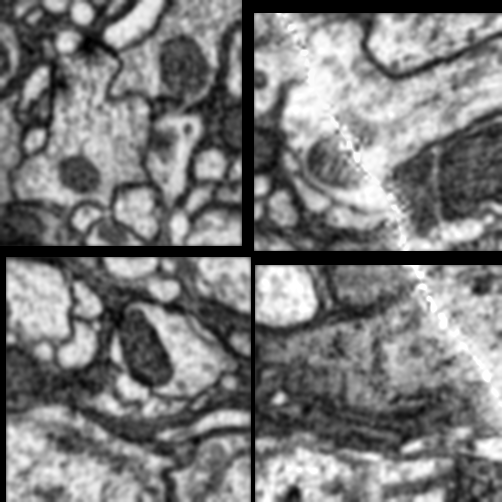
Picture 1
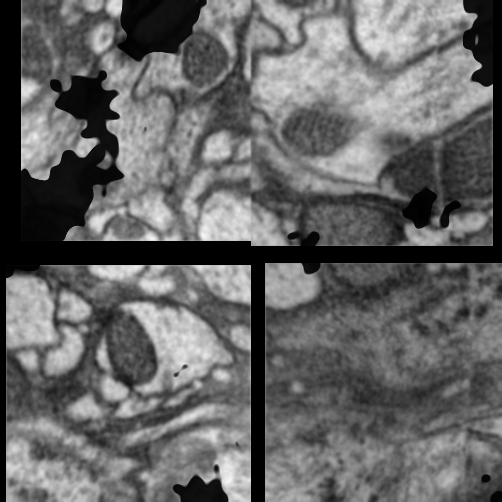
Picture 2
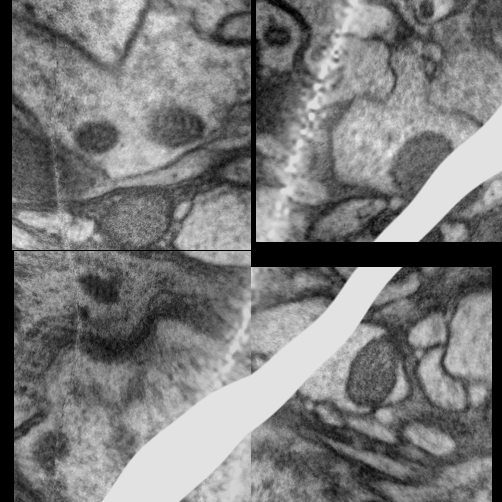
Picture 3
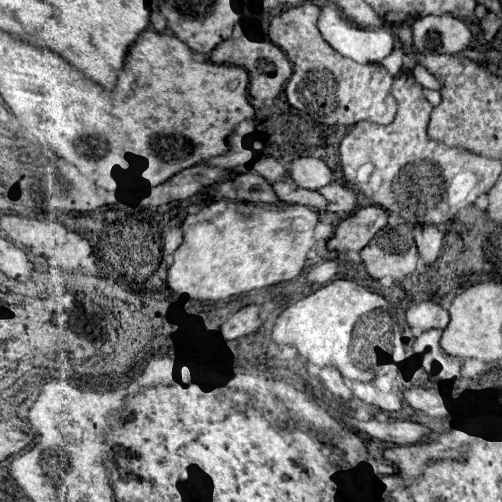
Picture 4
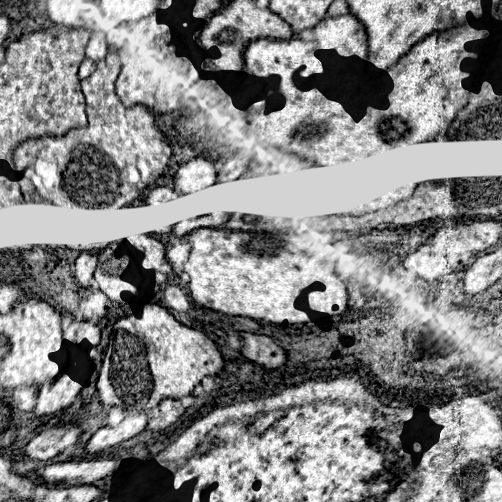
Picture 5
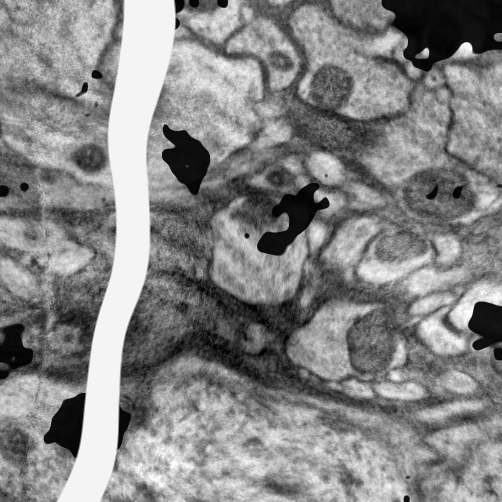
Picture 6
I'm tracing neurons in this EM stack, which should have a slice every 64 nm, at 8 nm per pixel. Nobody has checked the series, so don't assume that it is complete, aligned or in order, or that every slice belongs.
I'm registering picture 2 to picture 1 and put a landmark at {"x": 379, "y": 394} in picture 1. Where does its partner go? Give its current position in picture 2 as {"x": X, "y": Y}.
{"x": 397, "y": 376}

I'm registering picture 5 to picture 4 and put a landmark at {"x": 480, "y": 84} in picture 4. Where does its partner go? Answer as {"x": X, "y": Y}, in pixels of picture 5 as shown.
{"x": 36, "y": 56}

